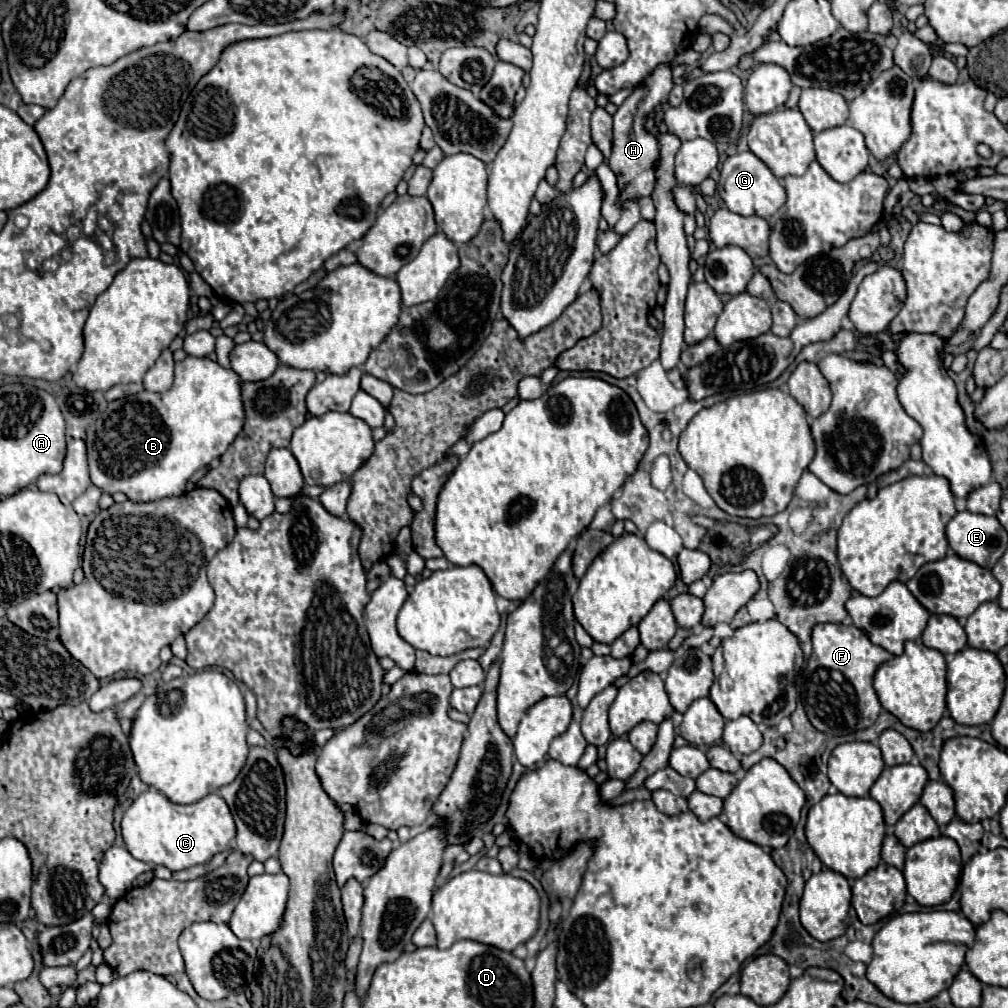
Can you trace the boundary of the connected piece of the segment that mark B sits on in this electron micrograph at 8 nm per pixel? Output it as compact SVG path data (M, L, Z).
M193 358L175 364L175 382L167 392L137 392L133 396L115 400L105 414L89 428L85 438L89 454L91 482L107 494L123 492L133 502L151 502L167 496L181 496L189 478L211 460L219 458L237 438L245 424L245 410L241 400L241 378L211 358Z

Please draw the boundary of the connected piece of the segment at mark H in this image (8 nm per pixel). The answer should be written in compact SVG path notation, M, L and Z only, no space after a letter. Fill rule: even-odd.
M663 64L659 66L651 76L643 80L643 84L619 106L619 110L613 116L613 152L609 158L611 170L619 178L619 188L621 192L621 202L627 198L643 198L651 196L655 188L655 172L653 172L653 162L659 158L659 146L655 136L647 134L643 124L645 124L645 114L651 114L657 104L663 104L673 88L673 78L671 78L671 66Z

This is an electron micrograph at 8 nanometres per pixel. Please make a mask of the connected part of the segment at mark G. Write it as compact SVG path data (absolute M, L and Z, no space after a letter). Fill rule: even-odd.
M737 152L729 156L721 168L721 178L717 184L717 192L723 198L725 206L737 214L745 216L773 216L785 204L785 188L781 180L759 160L753 152Z

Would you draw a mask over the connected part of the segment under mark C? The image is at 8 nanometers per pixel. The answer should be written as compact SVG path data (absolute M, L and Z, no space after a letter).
M155 788L139 794L135 802L127 808L123 822L123 840L127 850L151 866L167 866L169 870L185 870L195 864L209 862L215 854L229 848L235 838L235 822L227 802L217 794L207 794L199 802L181 806L173 804L165 794Z

